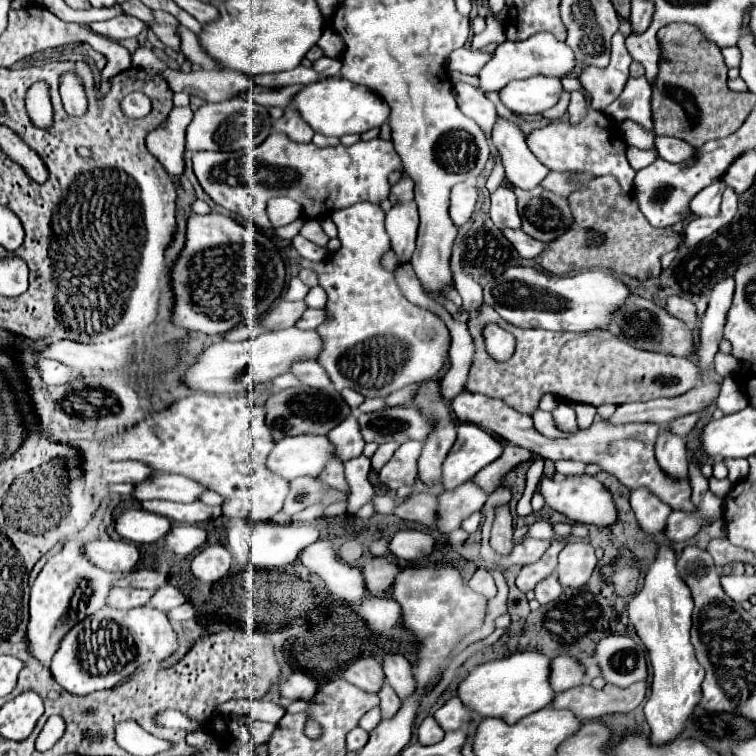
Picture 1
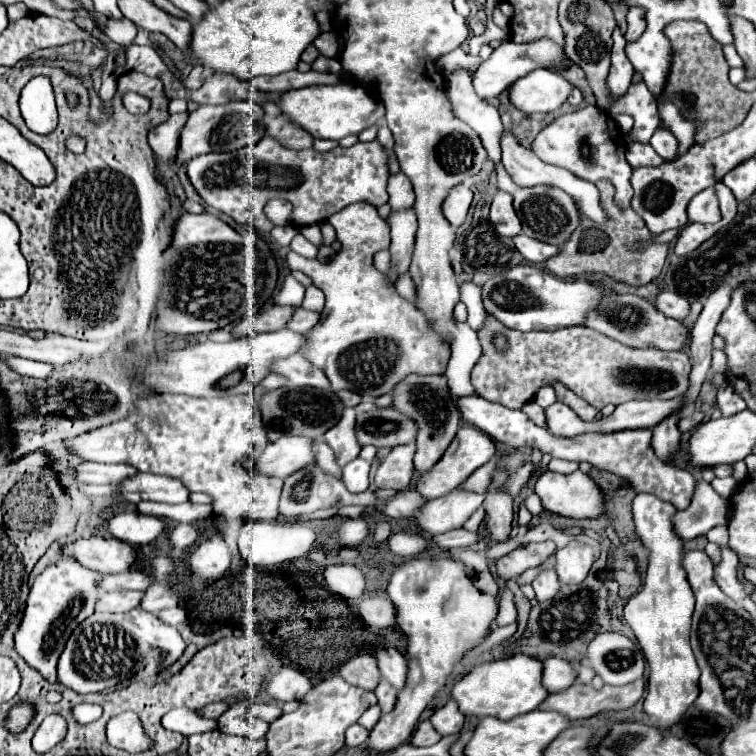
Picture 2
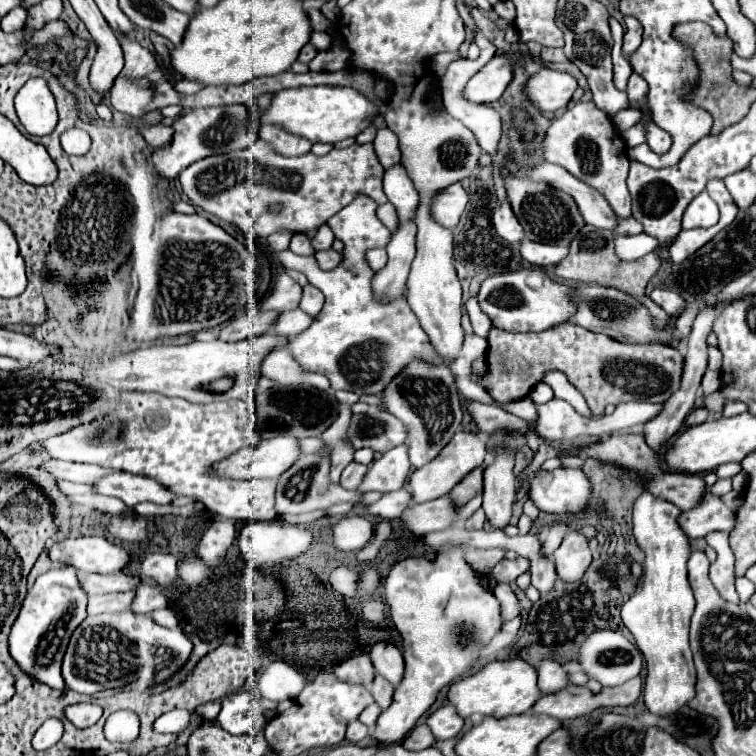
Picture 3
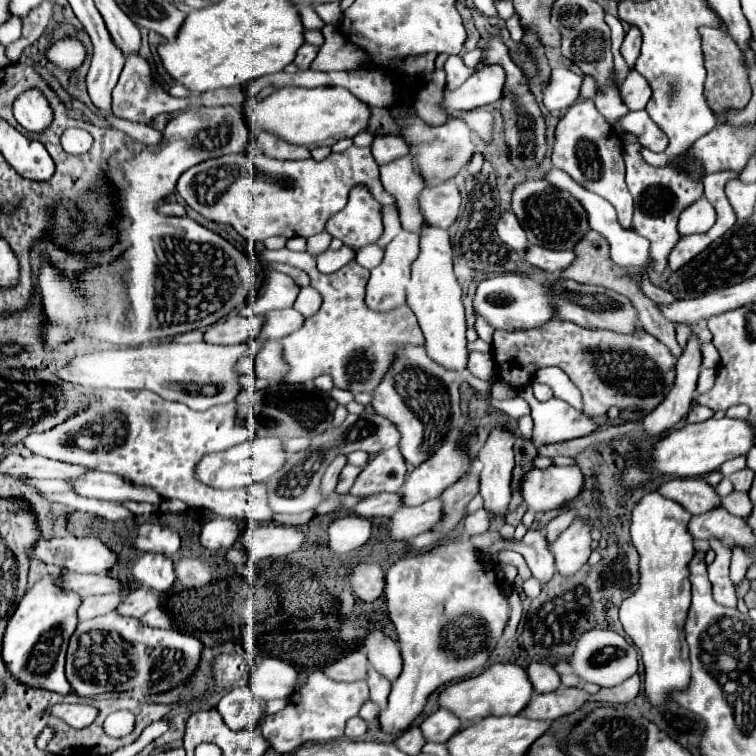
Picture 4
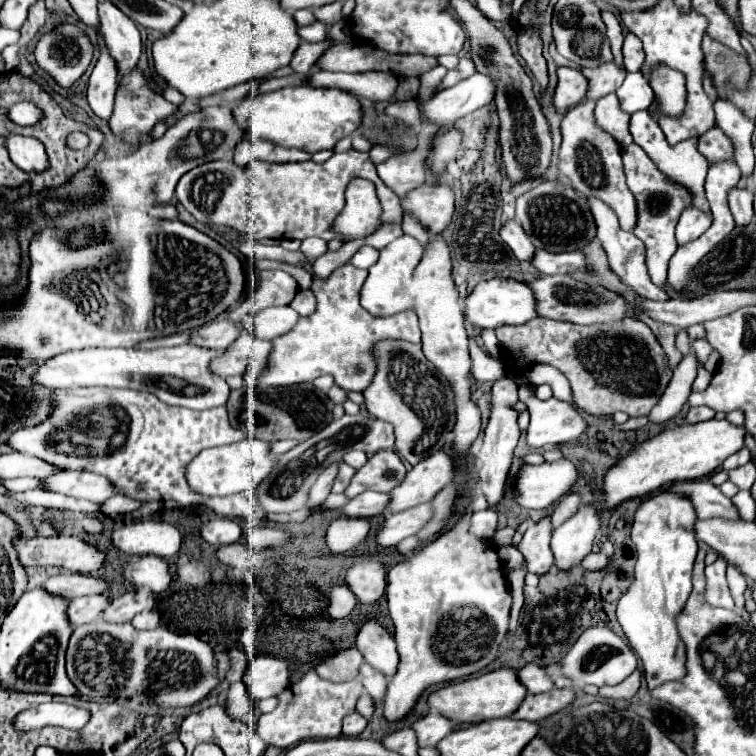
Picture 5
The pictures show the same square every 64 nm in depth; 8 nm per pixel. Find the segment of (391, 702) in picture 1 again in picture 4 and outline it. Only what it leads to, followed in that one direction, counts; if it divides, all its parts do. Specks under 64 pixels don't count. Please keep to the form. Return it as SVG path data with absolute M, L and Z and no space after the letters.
M374 668L368 670L366 682L368 682L368 688L370 688L370 700L376 702L380 706L380 710L384 710L386 704L388 704L388 694L390 694L392 684L384 676L380 676L380 672L376 672Z

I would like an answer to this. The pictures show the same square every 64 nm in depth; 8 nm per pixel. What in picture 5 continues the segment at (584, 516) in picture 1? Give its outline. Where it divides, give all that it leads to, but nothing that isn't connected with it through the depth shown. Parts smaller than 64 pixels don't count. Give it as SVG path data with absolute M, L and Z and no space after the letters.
M568 460L544 462L540 466L524 464L516 480L514 498L528 510L550 508L562 496L572 492L578 476L576 466Z

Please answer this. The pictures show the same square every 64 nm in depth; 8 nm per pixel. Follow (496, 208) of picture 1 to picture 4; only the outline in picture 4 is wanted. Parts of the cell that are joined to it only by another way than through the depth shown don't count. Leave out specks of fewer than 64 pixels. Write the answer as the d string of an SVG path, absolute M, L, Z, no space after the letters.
M506 210L506 212L500 214L500 218L498 218L498 222L496 222L496 232L498 232L498 236L502 238L504 244L512 246L512 248L518 250L520 254L528 248L526 234L524 234L524 230L522 230L522 226L520 226L520 222L516 220L516 216L514 216L512 210Z

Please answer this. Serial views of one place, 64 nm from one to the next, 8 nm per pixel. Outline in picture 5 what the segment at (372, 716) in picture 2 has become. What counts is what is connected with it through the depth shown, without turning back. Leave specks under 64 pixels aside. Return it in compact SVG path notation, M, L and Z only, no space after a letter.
M366 694L366 696L362 696L362 698L358 700L356 710L358 710L358 714L362 714L366 720L370 720L370 718L372 718L372 714L374 714L374 702L372 702L372 698L370 698L368 694Z

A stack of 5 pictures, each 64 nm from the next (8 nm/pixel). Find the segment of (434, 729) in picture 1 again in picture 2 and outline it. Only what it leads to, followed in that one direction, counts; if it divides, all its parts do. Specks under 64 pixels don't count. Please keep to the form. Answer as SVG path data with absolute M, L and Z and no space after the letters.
M424 720L424 722L420 722L418 728L416 728L416 732L414 732L414 736L412 736L412 744L416 744L416 746L432 746L432 744L436 744L440 738L442 738L442 736L434 730L434 726L430 724L430 720Z

